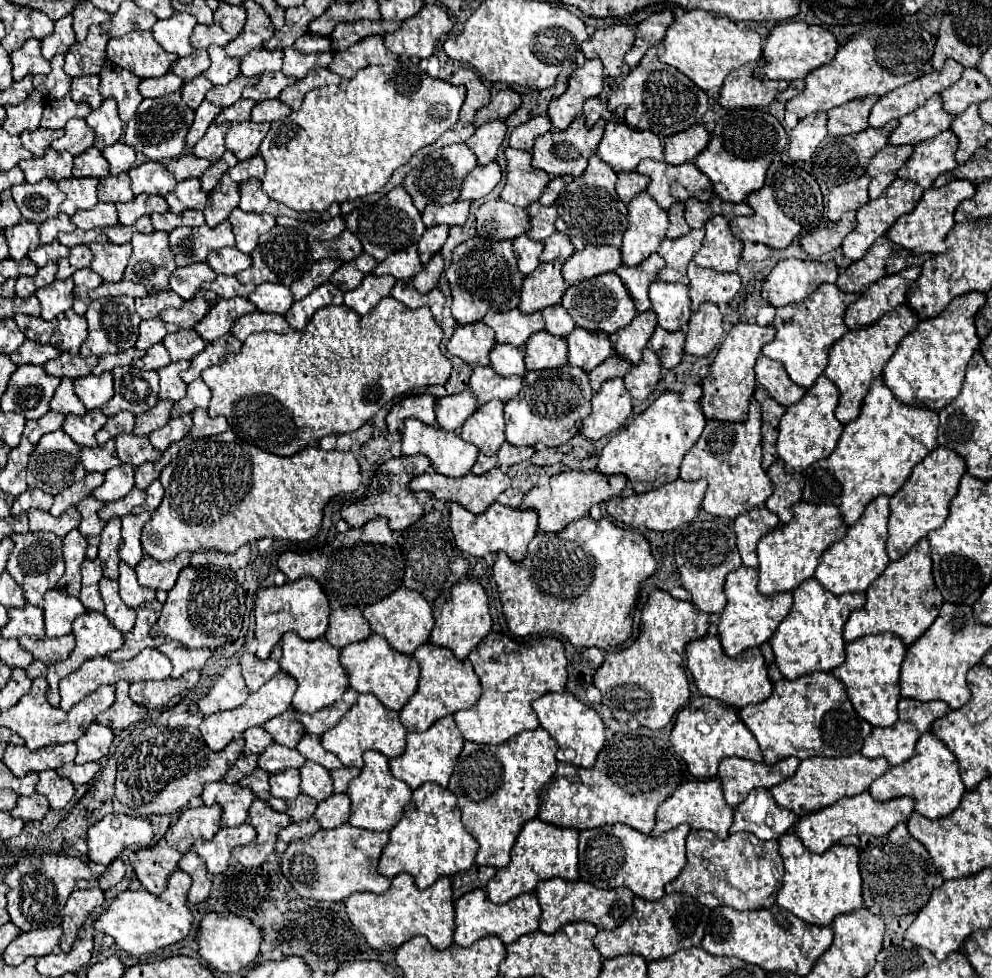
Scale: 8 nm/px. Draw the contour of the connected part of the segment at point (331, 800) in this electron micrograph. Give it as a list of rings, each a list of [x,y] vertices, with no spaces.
[[[333,794],[327,800],[321,800],[315,810],[315,820],[321,824],[321,828],[337,828],[339,824],[345,824],[349,820],[349,796],[347,794]]]

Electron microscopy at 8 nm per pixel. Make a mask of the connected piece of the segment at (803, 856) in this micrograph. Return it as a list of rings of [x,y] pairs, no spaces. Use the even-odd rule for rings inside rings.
[[[787,832],[779,838],[779,852],[785,862],[785,876],[777,894],[777,904],[783,910],[793,912],[807,924],[829,926],[835,916],[863,906],[859,854],[855,846],[835,844],[825,854],[813,854],[793,832]]]

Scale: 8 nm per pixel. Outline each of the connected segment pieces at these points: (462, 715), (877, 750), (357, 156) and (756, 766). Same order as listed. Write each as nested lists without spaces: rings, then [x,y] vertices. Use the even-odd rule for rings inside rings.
[[[489,632],[467,656],[475,674],[481,680],[481,698],[469,710],[453,714],[461,736],[477,744],[503,744],[509,738],[535,730],[539,718],[531,702],[549,692],[563,692],[567,682],[565,648],[555,636],[531,638],[517,642],[505,634]]]
[[[901,698],[897,708],[899,708],[899,718],[897,718],[897,722],[893,726],[889,726],[889,728],[873,728],[871,734],[867,736],[867,740],[865,740],[863,748],[861,748],[861,754],[865,758],[873,760],[873,758],[885,756],[885,760],[891,766],[897,766],[897,764],[905,762],[907,758],[913,756],[913,750],[915,750],[915,744],[917,744],[919,736],[931,730],[933,720],[937,720],[943,714],[949,712],[949,706],[945,702],[941,702],[941,700],[935,700],[935,702],[919,702],[919,700]]]
[[[391,62],[385,66],[361,68],[351,80],[341,80],[331,88],[315,88],[307,92],[299,110],[293,110],[283,120],[275,120],[259,154],[267,162],[265,176],[261,178],[263,190],[269,198],[289,206],[297,212],[323,212],[333,202],[341,204],[379,192],[393,170],[409,162],[409,158],[423,146],[433,144],[447,128],[455,126],[457,114],[465,100],[465,88],[431,78],[417,66]]]
[[[725,758],[719,764],[717,778],[723,784],[723,796],[727,804],[741,804],[751,790],[771,788],[783,780],[779,766],[767,766],[763,762],[751,762],[743,758]]]

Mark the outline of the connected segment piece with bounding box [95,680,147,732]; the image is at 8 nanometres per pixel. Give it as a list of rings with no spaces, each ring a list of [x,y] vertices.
[[[119,680],[119,682],[115,684],[115,688],[117,688],[117,692],[115,692],[115,702],[113,702],[113,706],[111,706],[109,710],[101,712],[95,720],[97,720],[99,724],[109,726],[109,728],[115,730],[115,732],[121,732],[121,730],[125,730],[127,726],[139,722],[139,720],[147,714],[147,708],[135,704],[135,702],[129,698],[129,694],[127,694],[129,682]]]

